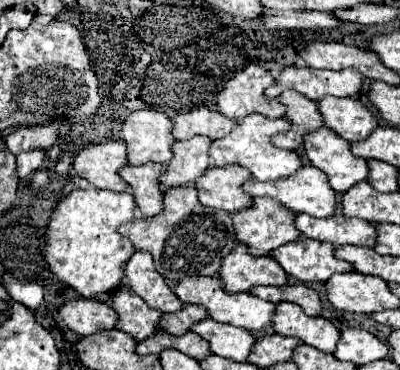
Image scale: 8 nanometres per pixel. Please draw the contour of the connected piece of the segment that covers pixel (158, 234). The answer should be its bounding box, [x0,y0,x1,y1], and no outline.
[119,185,237,287]

